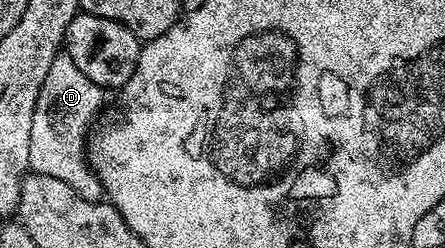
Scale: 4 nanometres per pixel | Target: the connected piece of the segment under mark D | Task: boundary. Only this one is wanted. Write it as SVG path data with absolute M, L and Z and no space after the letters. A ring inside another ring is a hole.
M62 50L56 54L42 82L30 126L29 169L36 174L65 180L83 199L91 202L99 201L104 194L100 178L93 173L86 153L90 129L103 107L102 96L104 90L84 75Z

